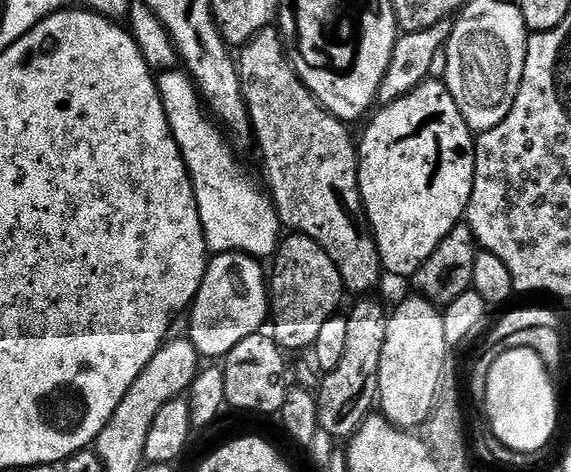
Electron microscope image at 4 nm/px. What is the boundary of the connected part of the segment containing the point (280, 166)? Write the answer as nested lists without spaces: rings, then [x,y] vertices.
[[[272,30],[260,31],[238,51],[240,88],[244,94],[251,126],[254,131],[256,127],[260,134],[260,151],[264,154],[264,171],[268,174],[267,190],[272,202],[276,204],[276,213],[280,216],[281,224],[285,228],[292,227],[288,229],[293,232],[310,237],[327,253],[340,271],[345,290],[358,293],[357,295],[369,294],[379,283],[382,268],[376,240],[366,226],[364,205],[360,201],[360,186],[356,176],[357,144],[354,139],[352,143],[352,135],[347,131],[349,128],[325,109],[321,100],[316,95],[312,96],[307,85],[296,76],[297,68],[290,62],[281,32]]]

